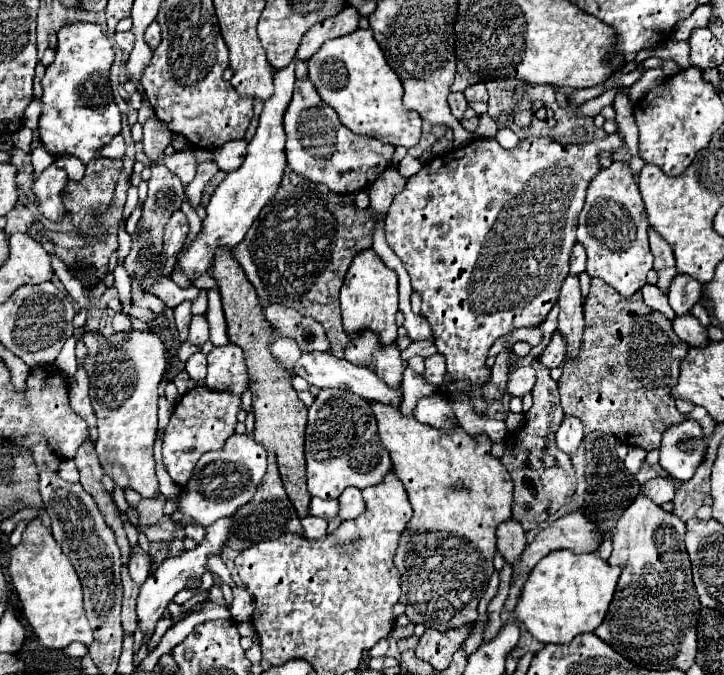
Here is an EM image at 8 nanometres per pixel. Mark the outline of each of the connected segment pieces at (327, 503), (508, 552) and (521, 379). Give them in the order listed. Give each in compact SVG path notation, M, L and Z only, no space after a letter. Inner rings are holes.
M312 498L310 500L310 516L320 516L320 518L334 518L338 516L338 500L322 500L322 498Z
M512 518L508 520L508 524L500 524L496 534L498 534L498 552L508 564L516 564L526 548L526 536L522 526Z
M524 366L524 368L516 368L512 374L510 374L510 380L508 380L508 394L510 396L524 396L532 390L534 386L534 380L536 380L536 372L532 366Z

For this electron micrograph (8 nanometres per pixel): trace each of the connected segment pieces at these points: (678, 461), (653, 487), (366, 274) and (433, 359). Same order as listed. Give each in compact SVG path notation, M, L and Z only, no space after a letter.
M684 420L664 432L660 446L660 466L676 480L690 480L706 458L702 426L696 420Z
M658 476L658 478L652 478L644 484L644 492L646 496L650 496L656 504L662 504L662 502L670 502L676 494L676 486L674 486L674 480L668 478L668 476Z
M372 248L360 252L344 280L340 290L340 304L342 304L342 322L348 336L358 338L364 330L370 330L378 336L380 346L392 344L398 338L396 326L396 312L398 312L398 276L394 270L386 268L384 262L376 256Z
M434 354L434 356L428 356L426 358L426 368L424 368L424 380L434 384L434 386L440 386L442 380L444 380L444 374L446 374L446 362L444 362L444 356L442 354Z

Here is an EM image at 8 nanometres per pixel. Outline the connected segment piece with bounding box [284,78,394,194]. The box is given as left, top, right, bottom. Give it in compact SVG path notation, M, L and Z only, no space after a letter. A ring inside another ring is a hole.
M310 78L296 80L294 96L284 112L284 132L288 166L294 168L294 172L300 176L306 176L306 180L314 184L326 184L332 192L338 194L354 194L368 188L388 168L388 160L394 154L390 144L350 132L338 120L338 114L320 98Z

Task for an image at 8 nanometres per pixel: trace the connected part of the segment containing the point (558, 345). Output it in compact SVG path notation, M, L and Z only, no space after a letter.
M556 332L556 334L552 336L550 346L548 346L548 348L544 350L544 354L540 356L540 362L542 362L548 370L552 370L552 368L562 366L564 358L566 358L566 344L562 344L562 338L560 338L558 332Z

